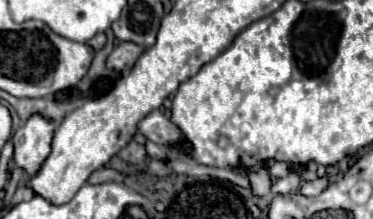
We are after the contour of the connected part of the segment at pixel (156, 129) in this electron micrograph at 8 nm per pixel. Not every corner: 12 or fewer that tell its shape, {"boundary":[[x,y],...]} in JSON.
{"boundary":[[158,109],[138,123],[146,139],[168,147],[182,137]]}

